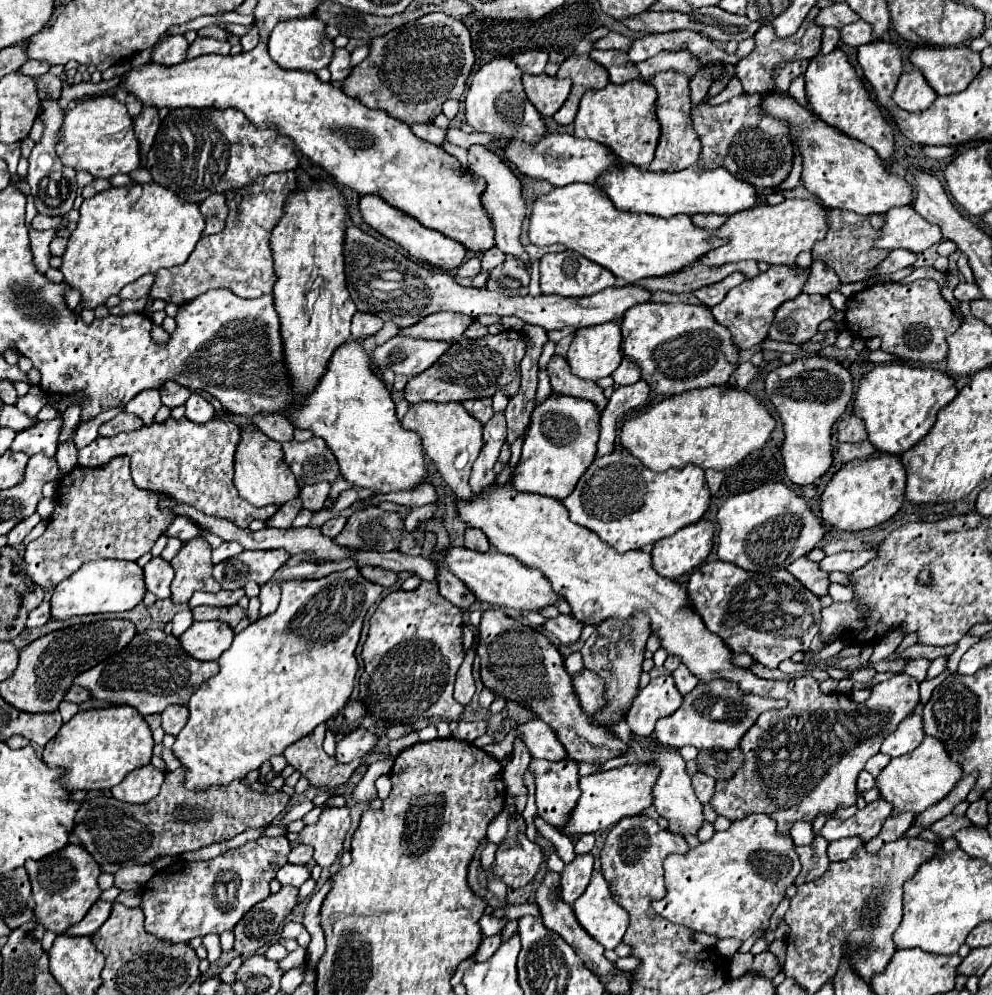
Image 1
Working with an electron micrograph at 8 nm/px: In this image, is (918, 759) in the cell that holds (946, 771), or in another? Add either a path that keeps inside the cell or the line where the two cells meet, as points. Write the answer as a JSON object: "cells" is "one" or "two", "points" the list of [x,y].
{"cells":"one","points":[[931,765]]}

